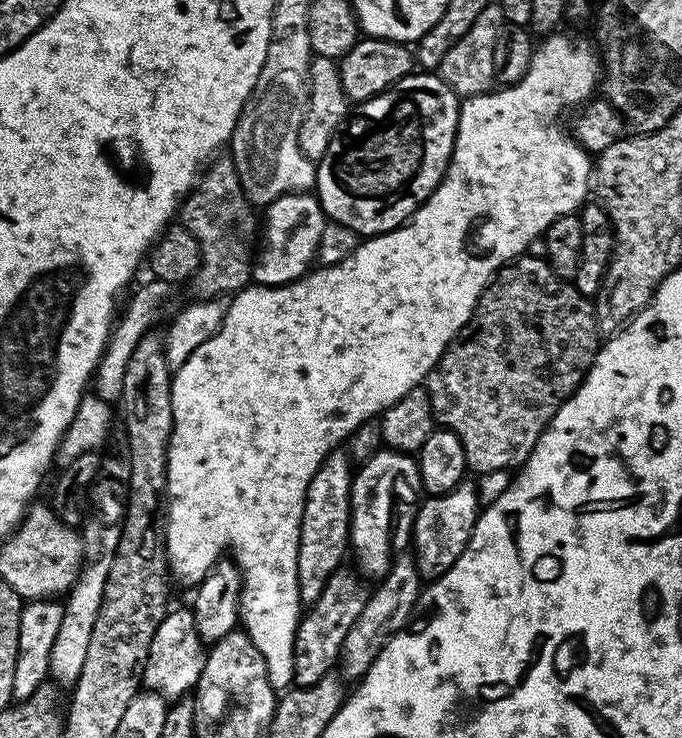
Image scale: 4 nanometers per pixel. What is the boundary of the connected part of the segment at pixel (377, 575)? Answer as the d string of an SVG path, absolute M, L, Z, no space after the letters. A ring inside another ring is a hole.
M381 450L355 469L348 543L351 555L356 555L354 564L361 576L372 582L383 580L394 557L409 547L412 523L422 500L420 491L420 471L416 465L416 456L407 452Z

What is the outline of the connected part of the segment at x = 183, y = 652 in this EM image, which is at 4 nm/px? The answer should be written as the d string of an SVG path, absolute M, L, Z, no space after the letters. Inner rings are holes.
M173 607L168 616L162 618L162 626L158 626L154 633L154 642L150 642L143 683L154 686L155 691L165 698L187 697L195 689L202 674L205 655L206 644L198 634L196 620L192 617L191 611L187 607Z

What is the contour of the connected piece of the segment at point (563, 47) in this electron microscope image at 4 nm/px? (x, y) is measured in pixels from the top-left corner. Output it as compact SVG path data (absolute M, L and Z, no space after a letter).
M548 34L535 45L532 61L526 74L516 84L497 87L480 96L469 96L460 105L460 117L456 127L456 137L452 147L452 157L448 170L440 185L431 192L426 203L412 215L411 220L399 228L383 232L380 236L370 236L357 243L354 254L346 262L316 266L307 274L283 285L253 283L245 286L227 301L220 329L215 332L182 366L175 369L172 377L172 437L168 443L168 490L166 493L166 523L164 525L164 548L168 552L168 567L171 575L184 584L195 586L207 576L229 548L231 559L236 561L242 577L240 589L240 618L243 631L258 646L262 658L266 658L268 679L273 688L288 690L293 687L294 678L294 634L300 624L302 605L298 594L298 542L300 523L304 509L304 495L310 486L310 478L320 469L320 464L347 441L349 434L358 426L379 417L402 394L421 387L427 381L430 370L442 358L446 346L460 333L462 326L472 317L472 312L480 300L484 288L504 265L523 256L534 241L543 237L544 231L554 222L554 218L579 213L590 196L590 181L594 176L594 160L575 136L560 128L552 128L560 112L567 108L576 110L597 91L602 76L602 64L598 52L584 40L571 40L568 36Z

